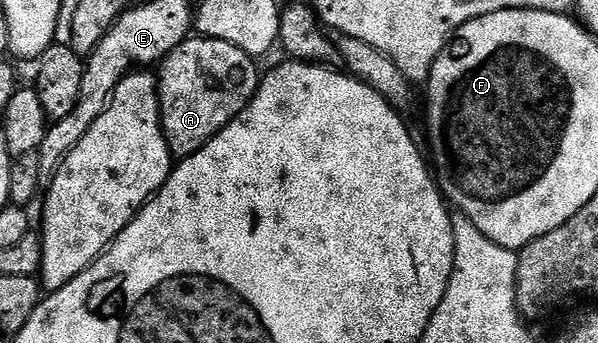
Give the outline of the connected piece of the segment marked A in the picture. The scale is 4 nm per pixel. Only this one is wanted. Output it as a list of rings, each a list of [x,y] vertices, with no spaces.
[[[207,38],[186,39],[163,60],[158,68],[160,127],[173,157],[194,155],[251,104],[262,79],[261,73],[256,73],[256,64],[238,46]]]

